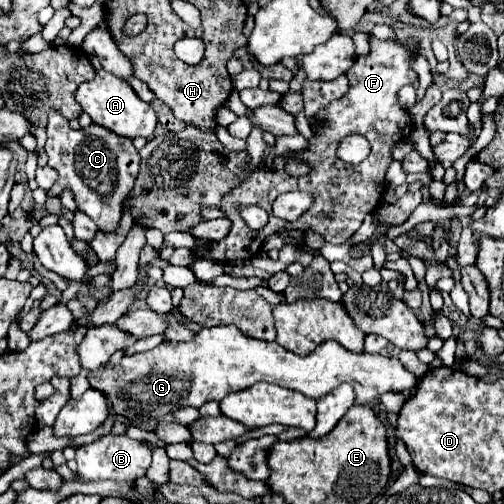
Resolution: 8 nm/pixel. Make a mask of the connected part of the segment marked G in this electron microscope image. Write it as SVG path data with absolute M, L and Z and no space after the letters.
M237 326L203 328L189 342L165 340L153 350L123 356L119 364L107 362L101 370L89 372L91 388L103 392L113 412L133 424L155 424L179 408L201 408L209 400L219 402L227 394L245 390L245 386L261 380L297 390L315 400L347 382L355 388L357 404L371 404L389 390L413 390L413 374L397 358L367 352L355 354L337 342L323 342L301 358L277 342L249 338Z

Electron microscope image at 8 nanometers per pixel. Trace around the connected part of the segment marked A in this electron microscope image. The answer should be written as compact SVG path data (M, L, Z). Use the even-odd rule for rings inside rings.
M99 70L91 82L83 82L77 88L75 98L81 104L83 112L87 112L95 124L105 126L107 130L111 130L111 132L115 132L119 136L125 136L125 138L137 138L137 136L149 138L155 132L155 126L157 126L155 110L147 102L139 100L137 94L133 92L133 88L125 80L115 78L113 74L109 74L105 70Z

